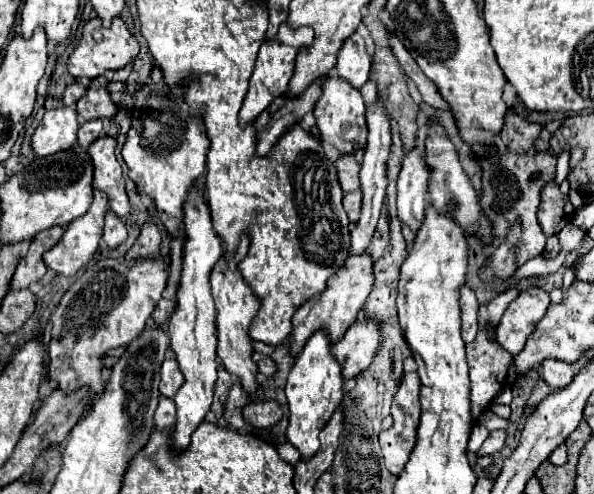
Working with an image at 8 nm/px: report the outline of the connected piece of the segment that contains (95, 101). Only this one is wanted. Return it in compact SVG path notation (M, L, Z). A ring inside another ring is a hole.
M98 76L88 86L86 96L82 96L76 104L78 118L82 122L94 120L94 118L114 118L120 108L112 102L108 92L108 80L104 76Z

